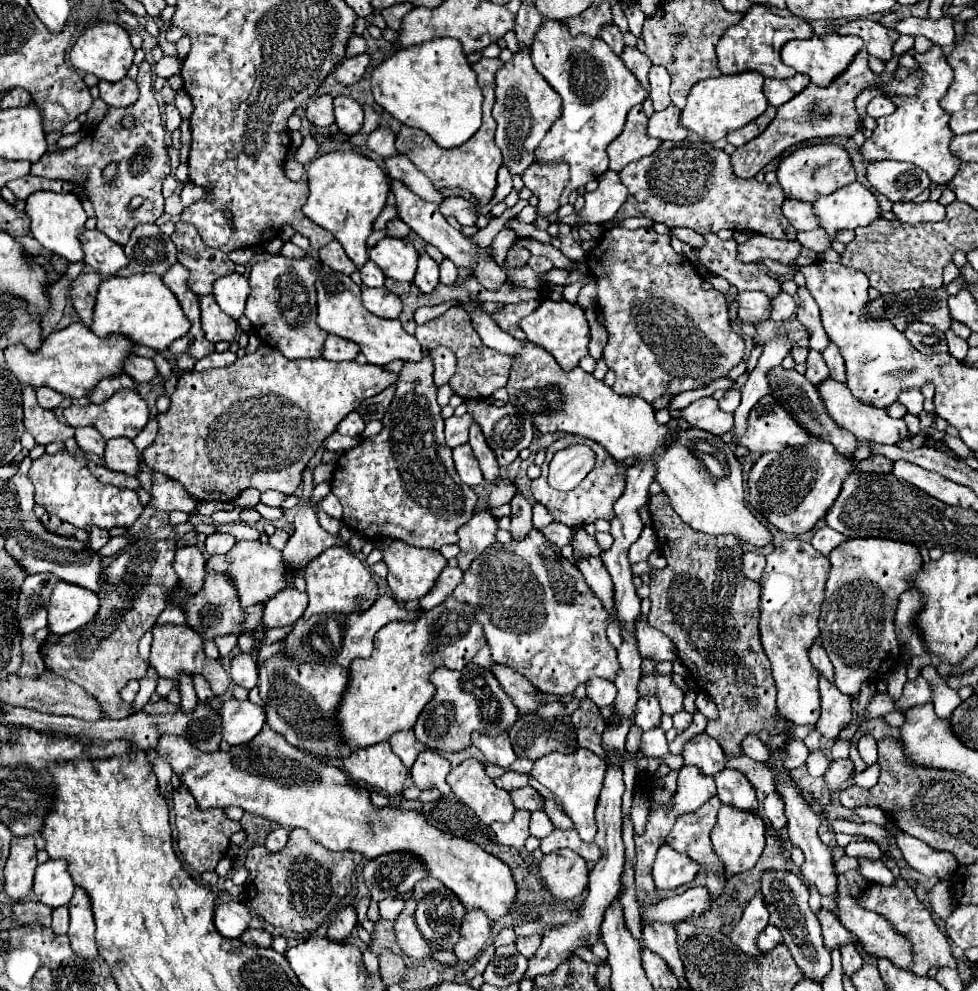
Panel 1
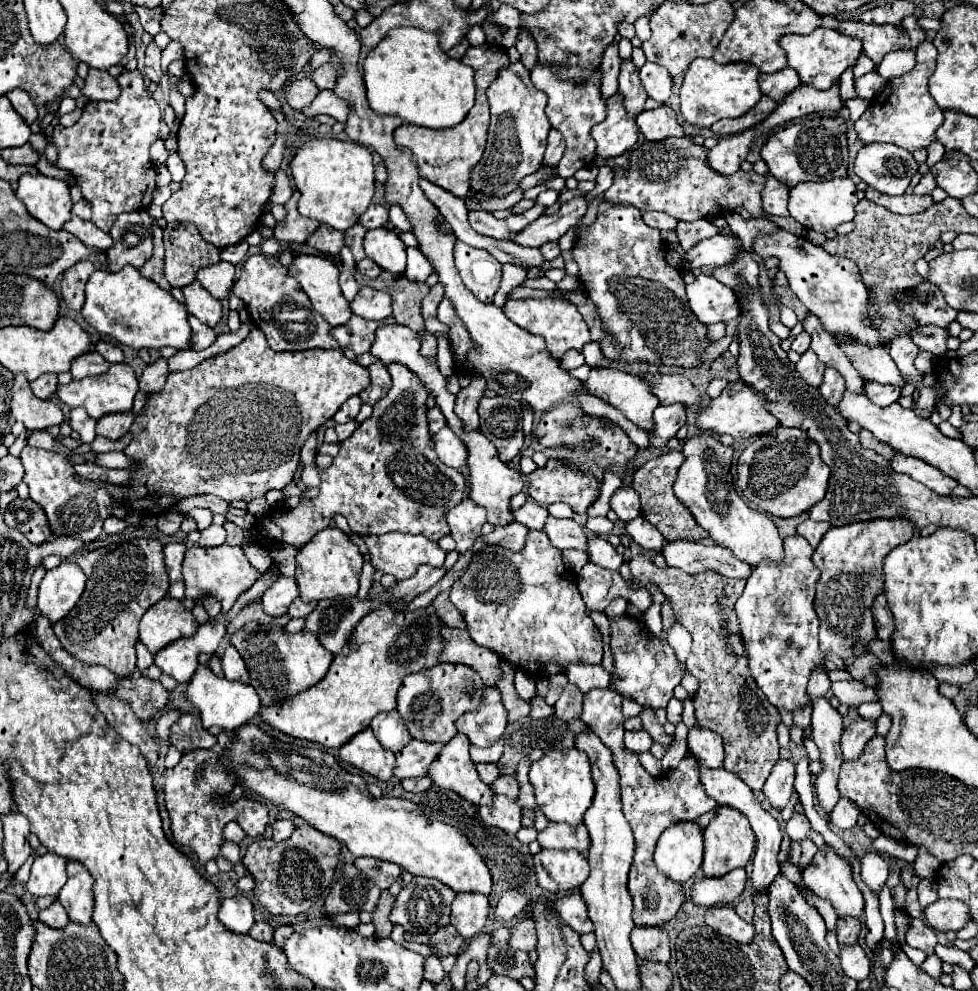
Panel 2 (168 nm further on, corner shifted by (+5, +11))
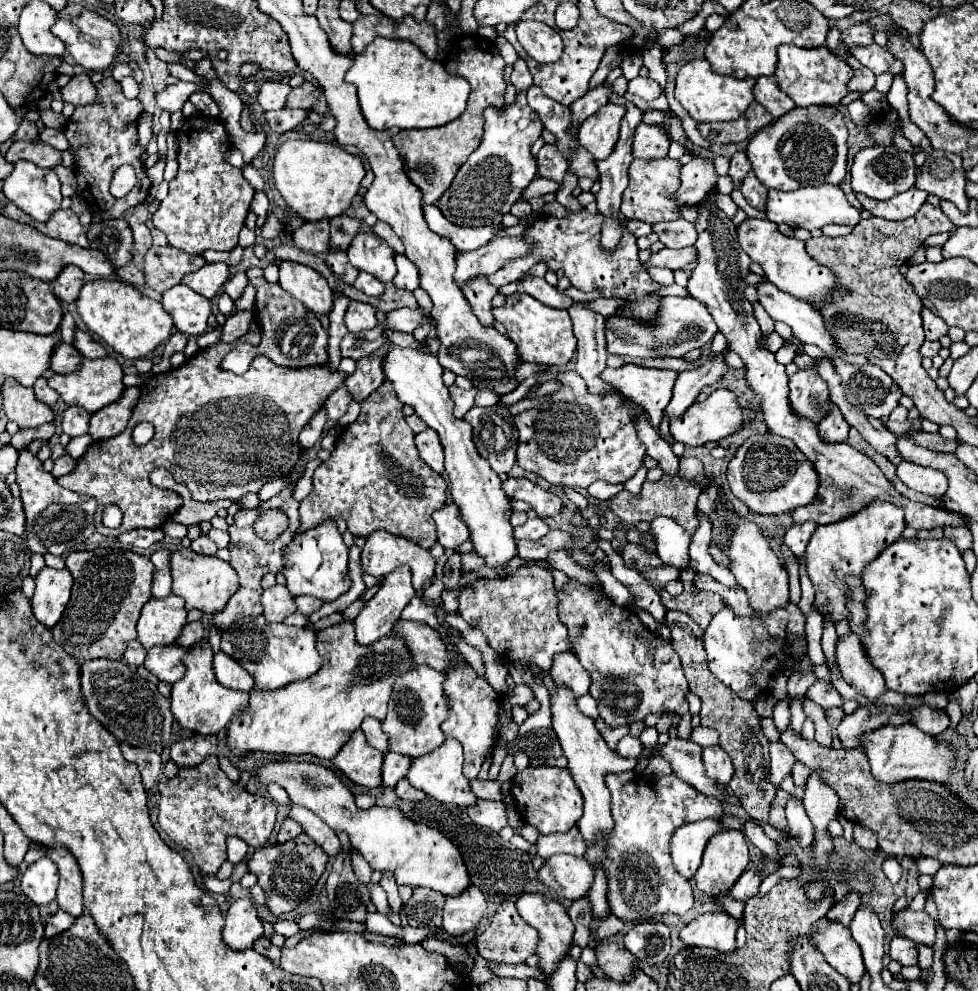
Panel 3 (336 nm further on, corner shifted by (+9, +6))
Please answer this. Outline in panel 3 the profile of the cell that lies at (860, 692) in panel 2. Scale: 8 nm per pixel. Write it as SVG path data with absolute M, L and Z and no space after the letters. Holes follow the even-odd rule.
M817 679L805 693L805 699L811 699L815 703L819 703L821 707L829 709L829 707L841 707L843 705L843 699L839 697L839 693L835 691L835 687L827 681L821 681Z

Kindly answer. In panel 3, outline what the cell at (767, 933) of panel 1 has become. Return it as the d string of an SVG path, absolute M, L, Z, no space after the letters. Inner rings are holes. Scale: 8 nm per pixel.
M705 913L685 925L679 931L679 939L685 947L709 947L721 953L735 951L735 933L739 921L727 913Z

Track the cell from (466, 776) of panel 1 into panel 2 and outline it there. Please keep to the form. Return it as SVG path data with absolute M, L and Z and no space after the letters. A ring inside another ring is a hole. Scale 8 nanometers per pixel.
M457 734L447 742L429 770L429 776L437 786L457 792L475 806L491 806L495 794L475 770L475 762L469 756L467 736Z

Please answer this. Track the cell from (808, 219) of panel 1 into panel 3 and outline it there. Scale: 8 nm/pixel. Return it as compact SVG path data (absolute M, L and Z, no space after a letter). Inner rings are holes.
M753 171L747 173L747 177L743 179L743 185L741 185L741 193L743 197L747 199L747 203L759 211L765 209L765 203L767 203L767 187L755 177Z

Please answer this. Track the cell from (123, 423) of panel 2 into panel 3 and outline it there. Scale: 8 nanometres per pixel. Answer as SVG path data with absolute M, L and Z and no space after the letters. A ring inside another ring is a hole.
M127 387L117 403L111 403L105 409L95 411L89 419L89 435L93 439L109 439L125 431L137 399L139 387Z

